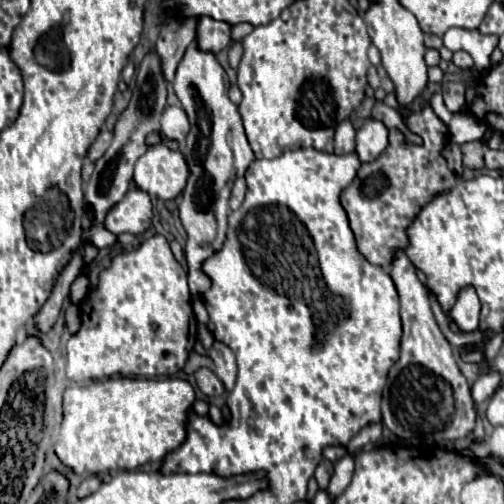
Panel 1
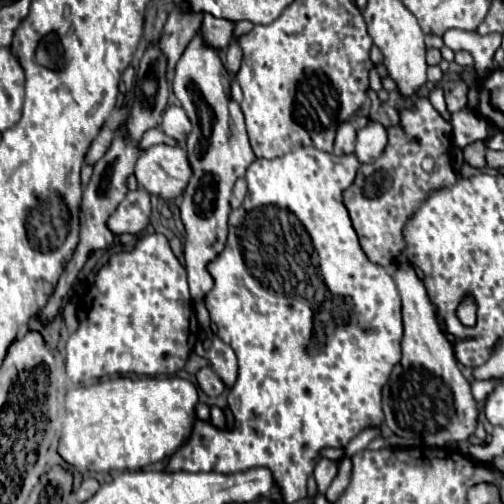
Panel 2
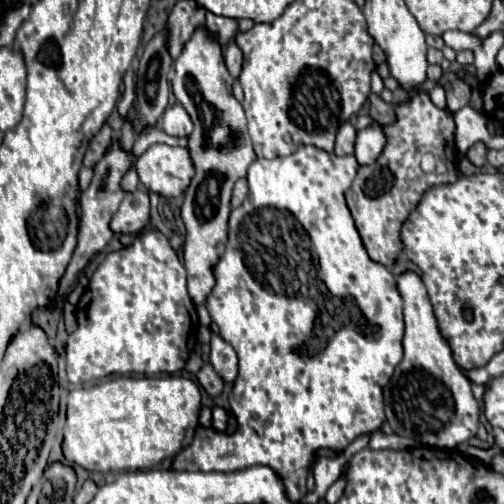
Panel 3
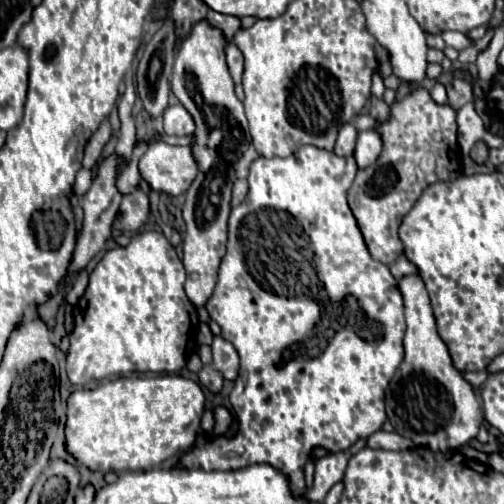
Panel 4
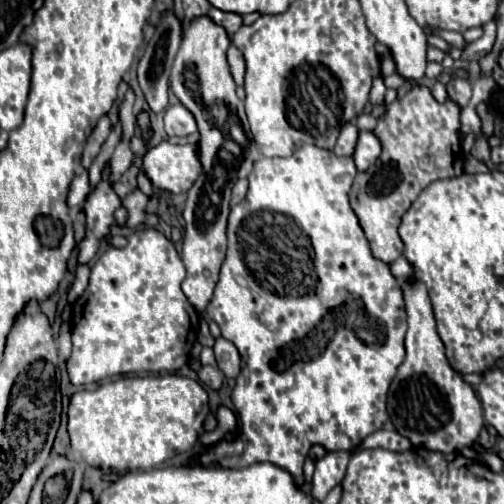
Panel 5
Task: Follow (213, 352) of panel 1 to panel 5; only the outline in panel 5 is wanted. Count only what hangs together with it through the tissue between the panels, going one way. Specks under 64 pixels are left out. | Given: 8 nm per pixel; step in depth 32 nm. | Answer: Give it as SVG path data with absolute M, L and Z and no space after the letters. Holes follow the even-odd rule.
M218 338L214 344L214 354L218 360L218 368L224 372L224 376L236 378L240 372L240 354L236 346L226 338Z

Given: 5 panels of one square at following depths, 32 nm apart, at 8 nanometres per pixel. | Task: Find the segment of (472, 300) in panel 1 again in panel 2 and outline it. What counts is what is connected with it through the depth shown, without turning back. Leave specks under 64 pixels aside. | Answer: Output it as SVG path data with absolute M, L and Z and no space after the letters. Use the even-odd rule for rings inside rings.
M464 298L464 302L460 304L458 308L458 316L460 316L460 322L466 324L466 326L472 326L476 322L476 306L472 304L472 298Z

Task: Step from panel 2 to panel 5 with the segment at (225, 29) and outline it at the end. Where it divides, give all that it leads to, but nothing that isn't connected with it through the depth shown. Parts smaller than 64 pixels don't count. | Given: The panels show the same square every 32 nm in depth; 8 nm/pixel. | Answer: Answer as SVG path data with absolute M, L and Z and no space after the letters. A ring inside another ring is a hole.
M210 8L208 10L208 16L212 20L216 20L216 24L224 26L230 36L242 26L242 16L240 14L234 14L234 12L224 12L224 10L218 10L218 8Z

